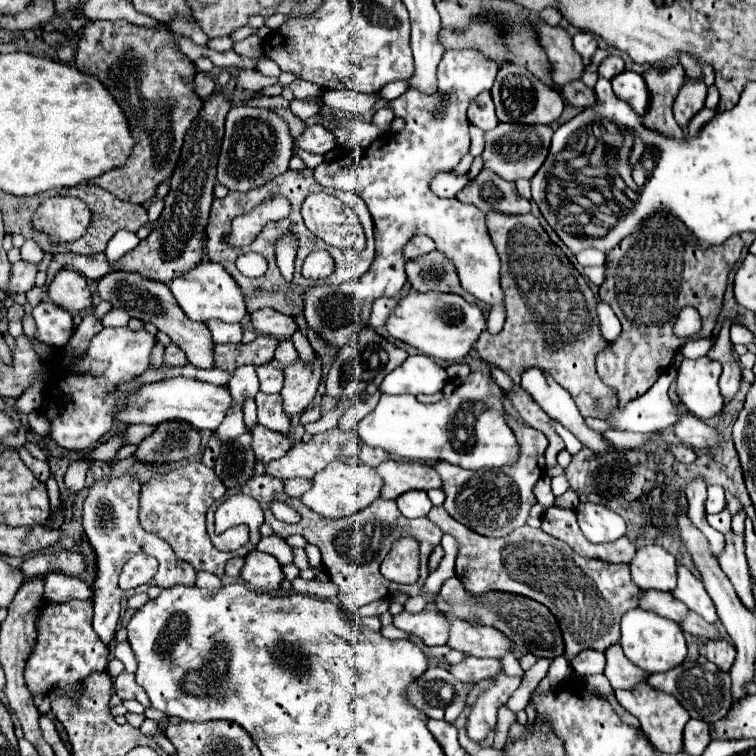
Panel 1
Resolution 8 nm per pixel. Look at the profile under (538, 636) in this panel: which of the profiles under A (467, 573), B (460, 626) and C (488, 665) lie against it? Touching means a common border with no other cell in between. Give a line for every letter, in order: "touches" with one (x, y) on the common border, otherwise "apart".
A: touches (519, 595)
B: touches (499, 631)
C: apart

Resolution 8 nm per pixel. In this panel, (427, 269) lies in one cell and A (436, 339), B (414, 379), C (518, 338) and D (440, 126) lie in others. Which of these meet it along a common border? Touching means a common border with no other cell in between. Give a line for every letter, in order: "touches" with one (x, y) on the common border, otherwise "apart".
A: touches (436, 291)
B: apart
C: apart
D: touches (456, 273)

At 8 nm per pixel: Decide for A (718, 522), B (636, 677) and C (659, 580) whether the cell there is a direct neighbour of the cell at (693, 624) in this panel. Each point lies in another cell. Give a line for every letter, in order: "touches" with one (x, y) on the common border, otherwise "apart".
A: apart
B: apart
C: apart

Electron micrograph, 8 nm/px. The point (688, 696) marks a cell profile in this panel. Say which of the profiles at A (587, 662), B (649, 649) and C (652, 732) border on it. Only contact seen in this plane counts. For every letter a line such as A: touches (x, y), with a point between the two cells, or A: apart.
A: apart
B: touches (668, 669)
C: touches (671, 695)

